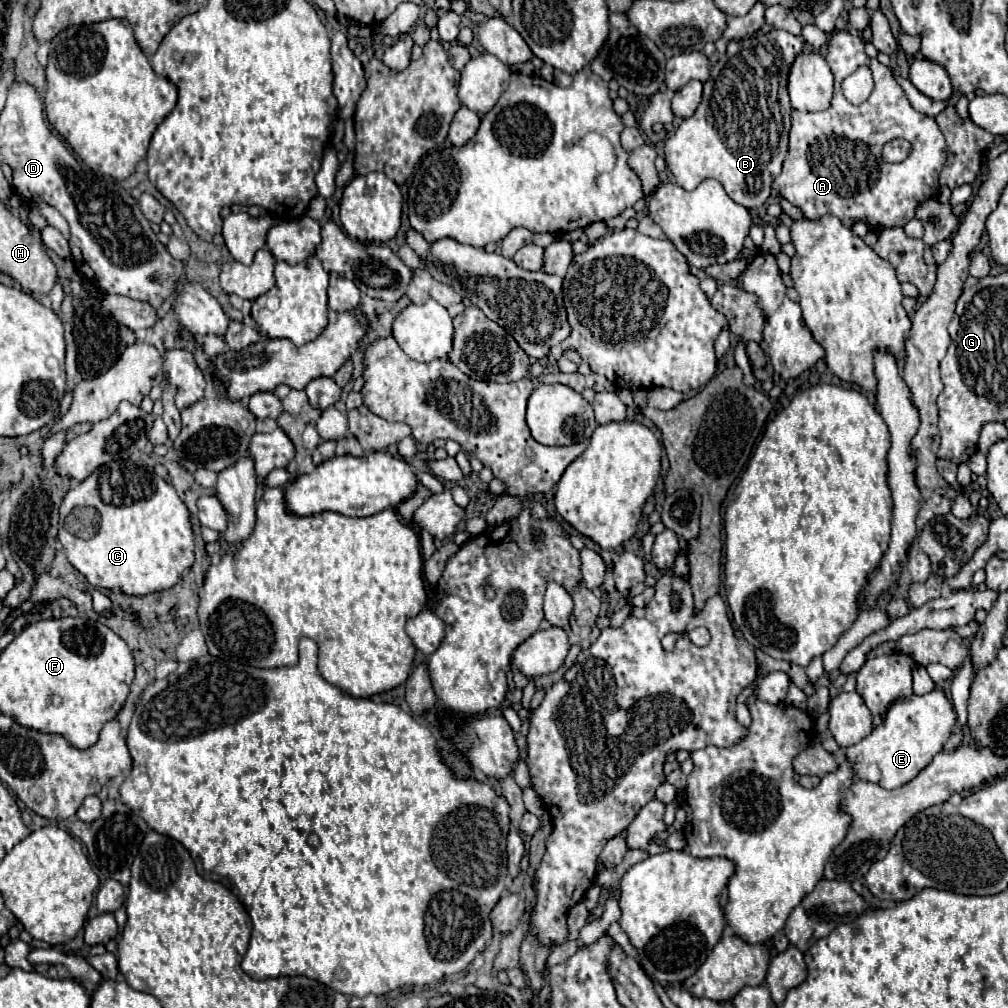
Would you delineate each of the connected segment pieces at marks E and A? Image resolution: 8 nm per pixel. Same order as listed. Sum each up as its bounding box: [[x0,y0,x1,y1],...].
[[847,690,955,790],[775,32,945,230]]

